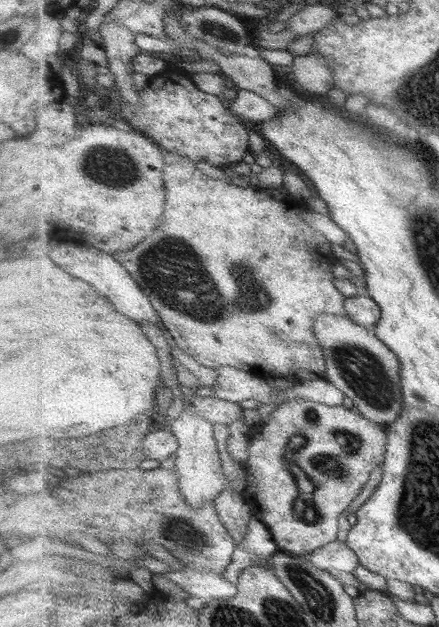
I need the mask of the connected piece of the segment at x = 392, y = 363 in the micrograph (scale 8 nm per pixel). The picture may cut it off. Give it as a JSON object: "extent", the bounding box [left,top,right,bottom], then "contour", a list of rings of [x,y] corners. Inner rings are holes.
{"extent":[314,314,405,426],"contour":[[[322,314],[314,329],[325,348],[327,380],[344,391],[363,416],[375,423],[388,426],[400,419],[405,406],[403,364],[386,341],[352,317],[344,318],[338,314]]]}

